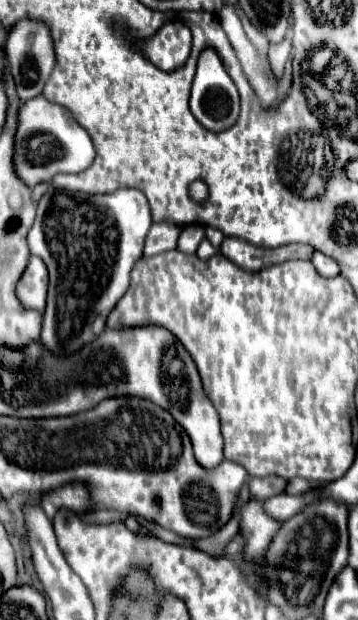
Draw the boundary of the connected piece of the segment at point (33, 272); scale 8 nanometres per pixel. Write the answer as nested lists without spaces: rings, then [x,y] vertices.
[[[31,257],[29,265],[17,285],[17,297],[27,309],[45,311],[47,297],[47,267],[39,257]]]

